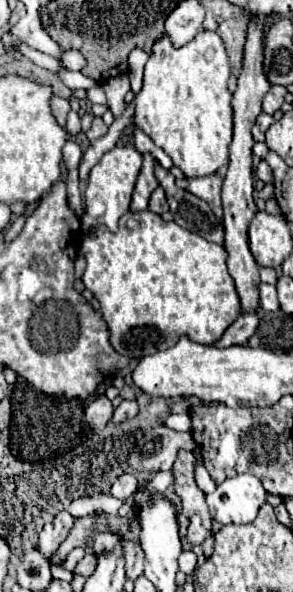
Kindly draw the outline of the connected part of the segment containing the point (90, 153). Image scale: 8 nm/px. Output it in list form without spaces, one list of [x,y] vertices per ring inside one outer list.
[[[130,102],[130,104],[126,106],[126,112],[124,112],[120,118],[116,118],[116,120],[112,122],[112,126],[108,128],[106,136],[102,136],[102,138],[98,138],[98,140],[94,140],[90,143],[89,147],[83,154],[83,159],[79,166],[80,180],[86,179],[91,168],[98,163],[98,160],[118,144],[118,140],[120,140],[120,132],[130,124],[132,114],[134,114],[134,102]]]

